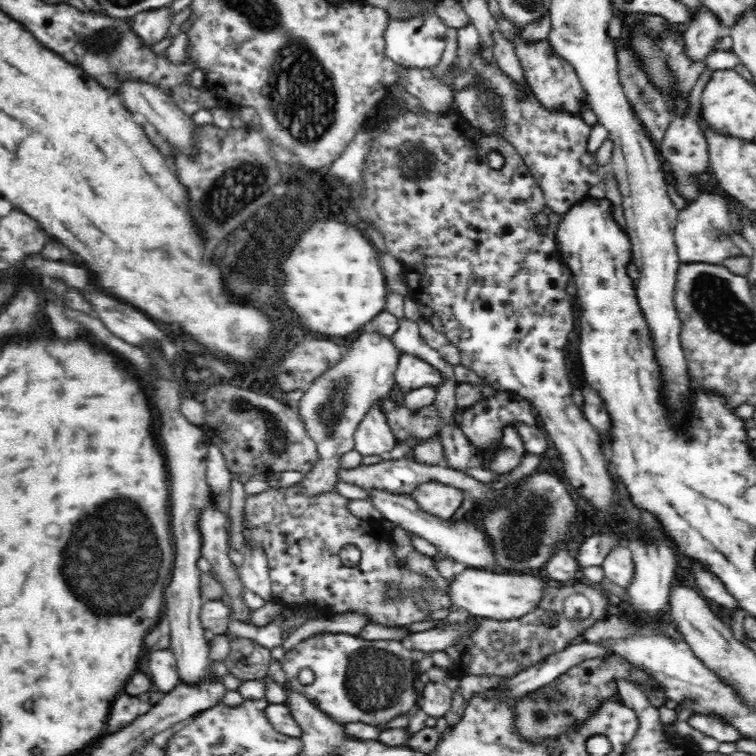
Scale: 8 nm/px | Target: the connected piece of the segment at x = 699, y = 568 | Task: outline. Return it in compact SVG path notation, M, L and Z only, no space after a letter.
M695 561L692 562L692 571L694 571L694 578L702 596L720 607L729 609L738 607L736 599L727 593L725 584L714 575L714 572L708 572L703 564Z

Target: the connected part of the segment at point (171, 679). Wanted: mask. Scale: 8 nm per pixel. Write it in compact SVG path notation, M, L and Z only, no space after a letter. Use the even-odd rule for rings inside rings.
M169 648L154 652L150 656L150 668L148 668L152 676L152 684L164 695L173 692L172 690L181 682L176 657L170 650Z

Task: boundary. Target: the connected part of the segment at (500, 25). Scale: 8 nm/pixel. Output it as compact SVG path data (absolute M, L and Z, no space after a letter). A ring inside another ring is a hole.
M502 12L493 15L493 19L496 21L497 29L512 43L526 82L543 107L549 110L558 110L558 108L568 110L580 117L580 108L584 106L588 97L582 89L576 71L568 61L554 51L554 47L550 46L550 39L528 41L520 37L518 32L522 27L510 21Z

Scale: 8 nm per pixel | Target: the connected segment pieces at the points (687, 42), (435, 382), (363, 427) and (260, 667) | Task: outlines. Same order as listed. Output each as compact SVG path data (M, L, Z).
M700 8L694 22L686 24L682 33L685 55L693 62L705 61L716 41L729 34L730 29L724 28L709 10Z
M400 354L400 362L388 398L392 402L400 402L406 392L418 390L424 386L426 388L440 388L440 386L444 386L444 376L428 362L409 354Z
M380 400L366 411L364 418L358 423L353 449L362 456L386 457L397 442L394 431L386 419L386 411L382 411Z
M236 637L230 640L230 650L222 661L234 677L248 681L268 676L273 660L267 648L252 640Z

